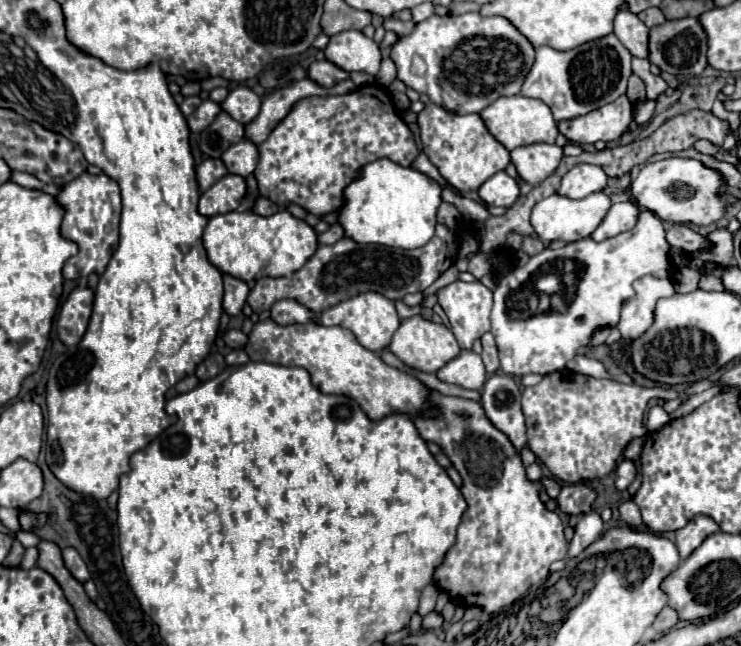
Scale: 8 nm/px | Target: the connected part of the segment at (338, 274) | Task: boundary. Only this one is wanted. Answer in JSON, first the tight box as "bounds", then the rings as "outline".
{"bounds":[248,225,456,315],"outline":[[[444,225],[436,227],[436,235],[430,239],[430,243],[414,251],[390,249],[382,245],[358,245],[352,239],[344,237],[334,245],[320,245],[318,251],[304,263],[304,267],[288,277],[258,279],[248,295],[248,305],[258,313],[262,309],[270,309],[280,299],[294,299],[300,305],[308,307],[312,313],[320,315],[340,301],[368,291],[396,301],[406,293],[424,291],[438,279],[440,273],[444,273],[454,263],[456,255],[452,257],[448,241],[456,241],[456,235],[450,233]]]}

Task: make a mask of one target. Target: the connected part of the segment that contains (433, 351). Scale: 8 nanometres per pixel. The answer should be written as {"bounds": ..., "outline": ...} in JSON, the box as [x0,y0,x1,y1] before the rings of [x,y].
{"bounds":[388,315,460,373],"outline":[[[414,315],[410,319],[402,319],[402,323],[400,323],[398,331],[394,333],[388,349],[398,359],[402,359],[406,367],[412,367],[412,369],[422,371],[422,373],[436,373],[438,369],[442,369],[442,365],[446,365],[448,361],[452,361],[460,353],[460,347],[456,343],[452,331],[448,331],[440,323],[426,321],[420,315]]]}

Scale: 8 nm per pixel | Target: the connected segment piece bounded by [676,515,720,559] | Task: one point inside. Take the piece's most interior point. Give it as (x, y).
(688, 538)

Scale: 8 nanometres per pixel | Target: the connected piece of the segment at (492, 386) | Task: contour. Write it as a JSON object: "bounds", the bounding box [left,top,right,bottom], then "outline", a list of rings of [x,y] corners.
{"bounds":[480,375,526,451],"outline":[[[490,375],[480,391],[480,403],[486,411],[486,417],[494,427],[510,437],[518,451],[526,443],[526,427],[520,401],[522,385],[510,375]]]}

